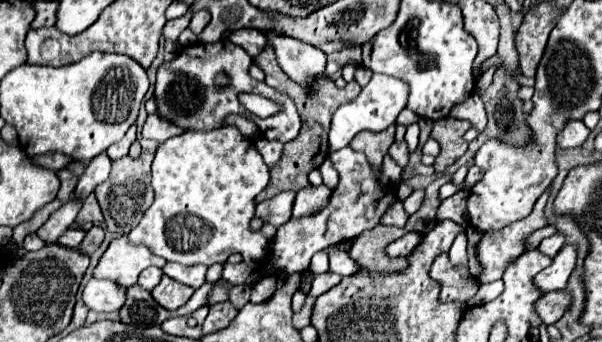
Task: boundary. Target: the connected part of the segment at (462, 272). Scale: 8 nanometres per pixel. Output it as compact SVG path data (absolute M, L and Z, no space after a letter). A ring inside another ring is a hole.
M442 253L432 263L434 279L441 285L439 299L442 302L460 301L466 303L478 293L478 281L468 273L468 269L452 267L448 255Z

